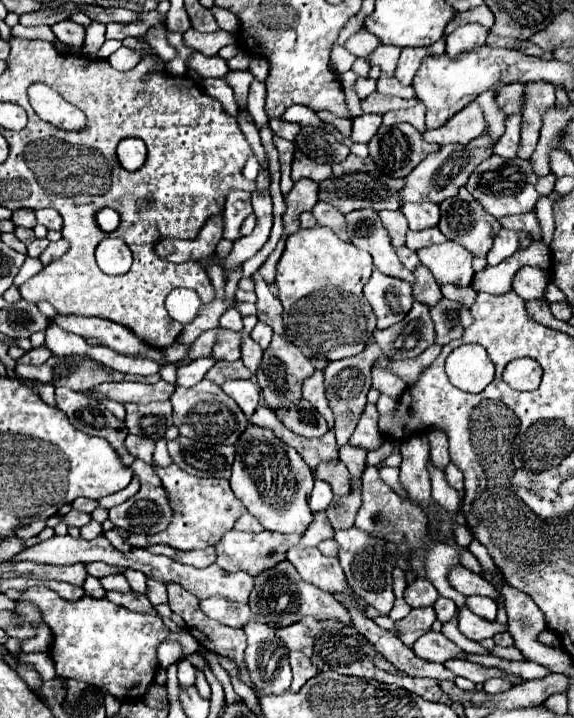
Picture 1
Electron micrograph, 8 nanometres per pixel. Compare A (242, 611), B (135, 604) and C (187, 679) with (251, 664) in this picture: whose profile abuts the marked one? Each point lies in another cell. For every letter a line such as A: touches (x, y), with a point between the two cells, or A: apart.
A: touches (249, 621)
B: apart
C: apart

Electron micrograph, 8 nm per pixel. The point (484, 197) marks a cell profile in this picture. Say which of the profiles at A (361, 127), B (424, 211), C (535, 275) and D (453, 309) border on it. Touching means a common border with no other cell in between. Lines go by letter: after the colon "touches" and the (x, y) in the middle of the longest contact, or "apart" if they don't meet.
A: apart
B: apart
C: apart
D: apart

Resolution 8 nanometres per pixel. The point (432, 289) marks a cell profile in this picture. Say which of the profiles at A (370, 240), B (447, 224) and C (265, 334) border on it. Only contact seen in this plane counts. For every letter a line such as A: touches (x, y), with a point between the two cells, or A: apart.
A: touches (414, 277)
B: apart
C: apart

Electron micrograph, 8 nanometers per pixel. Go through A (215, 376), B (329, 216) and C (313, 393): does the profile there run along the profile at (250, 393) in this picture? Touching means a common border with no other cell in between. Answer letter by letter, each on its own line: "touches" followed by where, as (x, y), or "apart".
A: touches (235, 378)
B: apart
C: apart

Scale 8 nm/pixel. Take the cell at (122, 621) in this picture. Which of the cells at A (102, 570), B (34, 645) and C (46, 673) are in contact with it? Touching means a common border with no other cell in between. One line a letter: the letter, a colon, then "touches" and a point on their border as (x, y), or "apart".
A: apart
B: touches (51, 634)
C: touches (53, 663)

